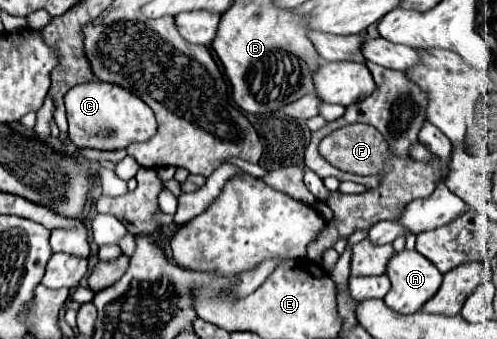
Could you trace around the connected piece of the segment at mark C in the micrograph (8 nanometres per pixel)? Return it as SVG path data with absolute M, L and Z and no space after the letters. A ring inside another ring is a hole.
M90 81L72 87L64 95L66 115L68 115L68 135L76 147L88 149L126 149L132 143L146 141L156 133L156 119L152 109L128 89L112 83Z

